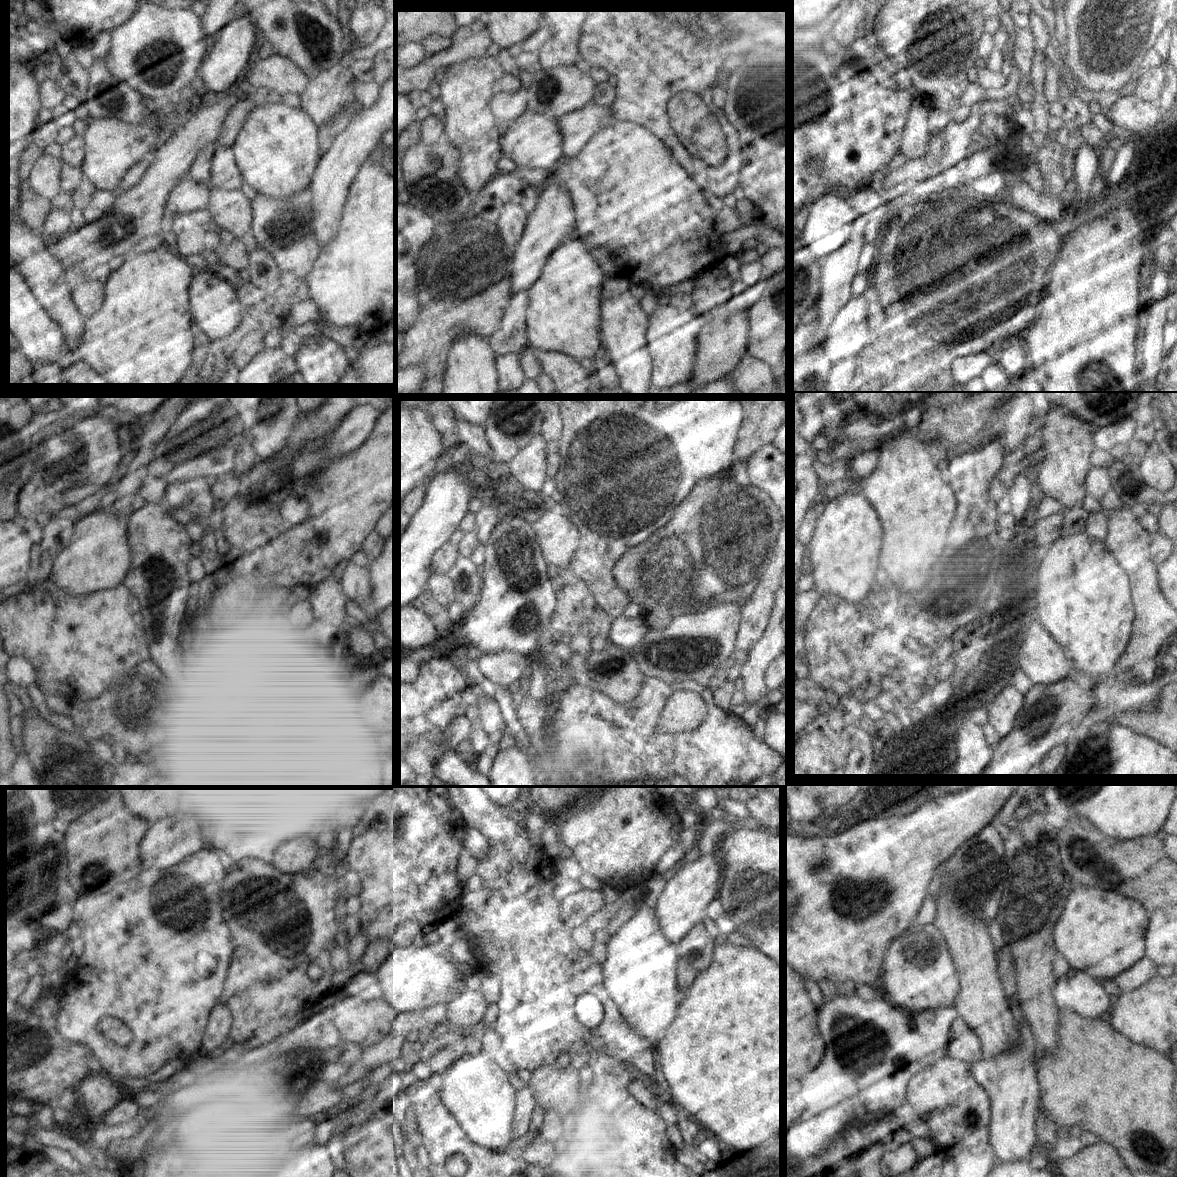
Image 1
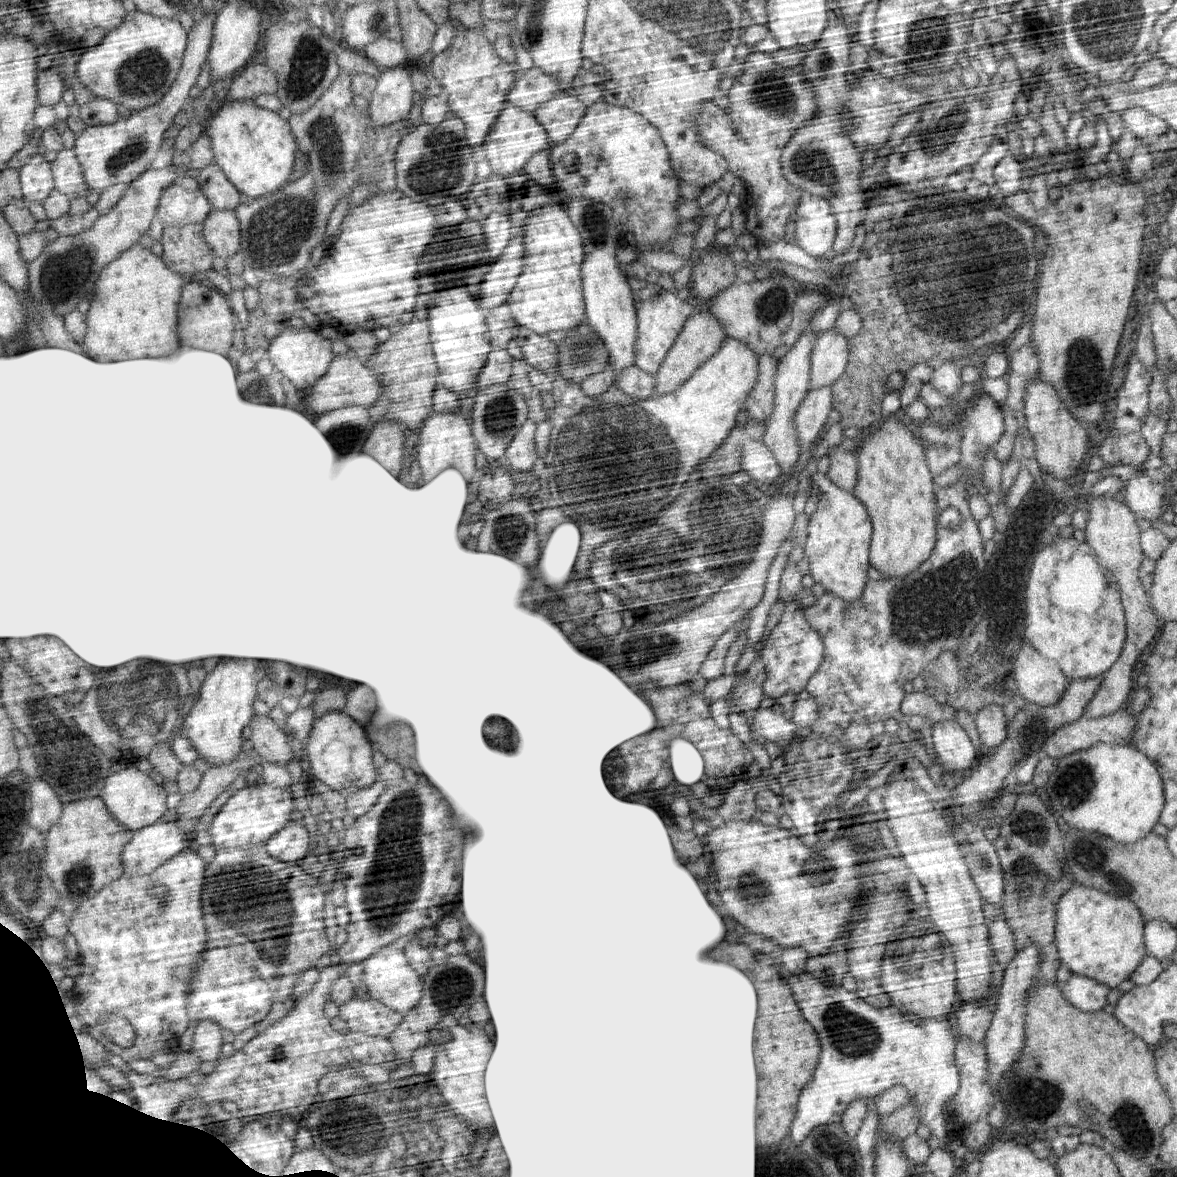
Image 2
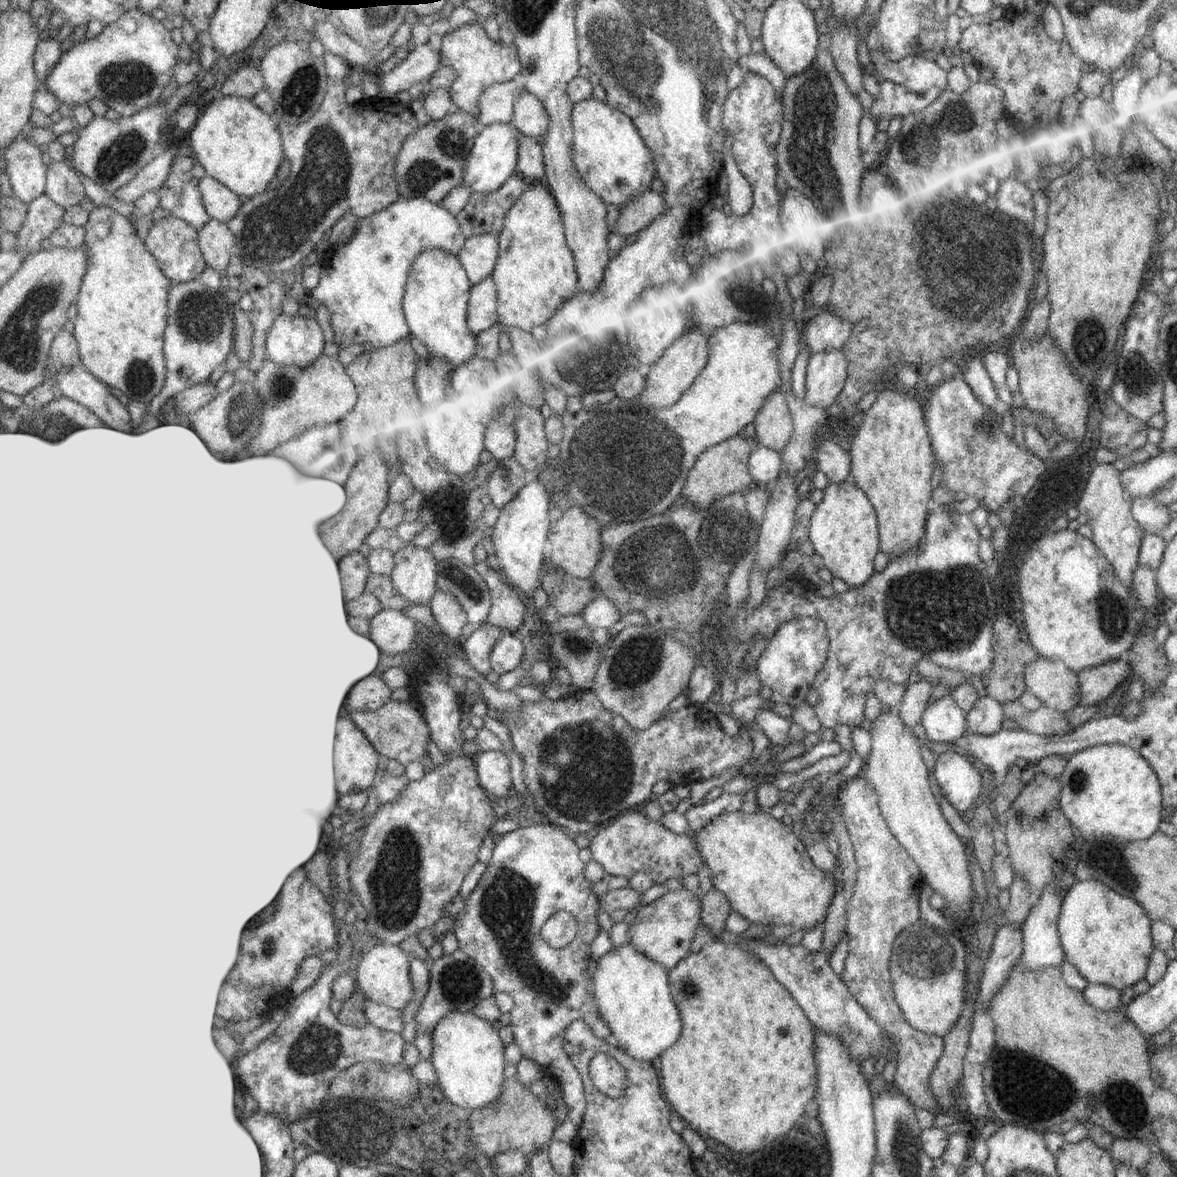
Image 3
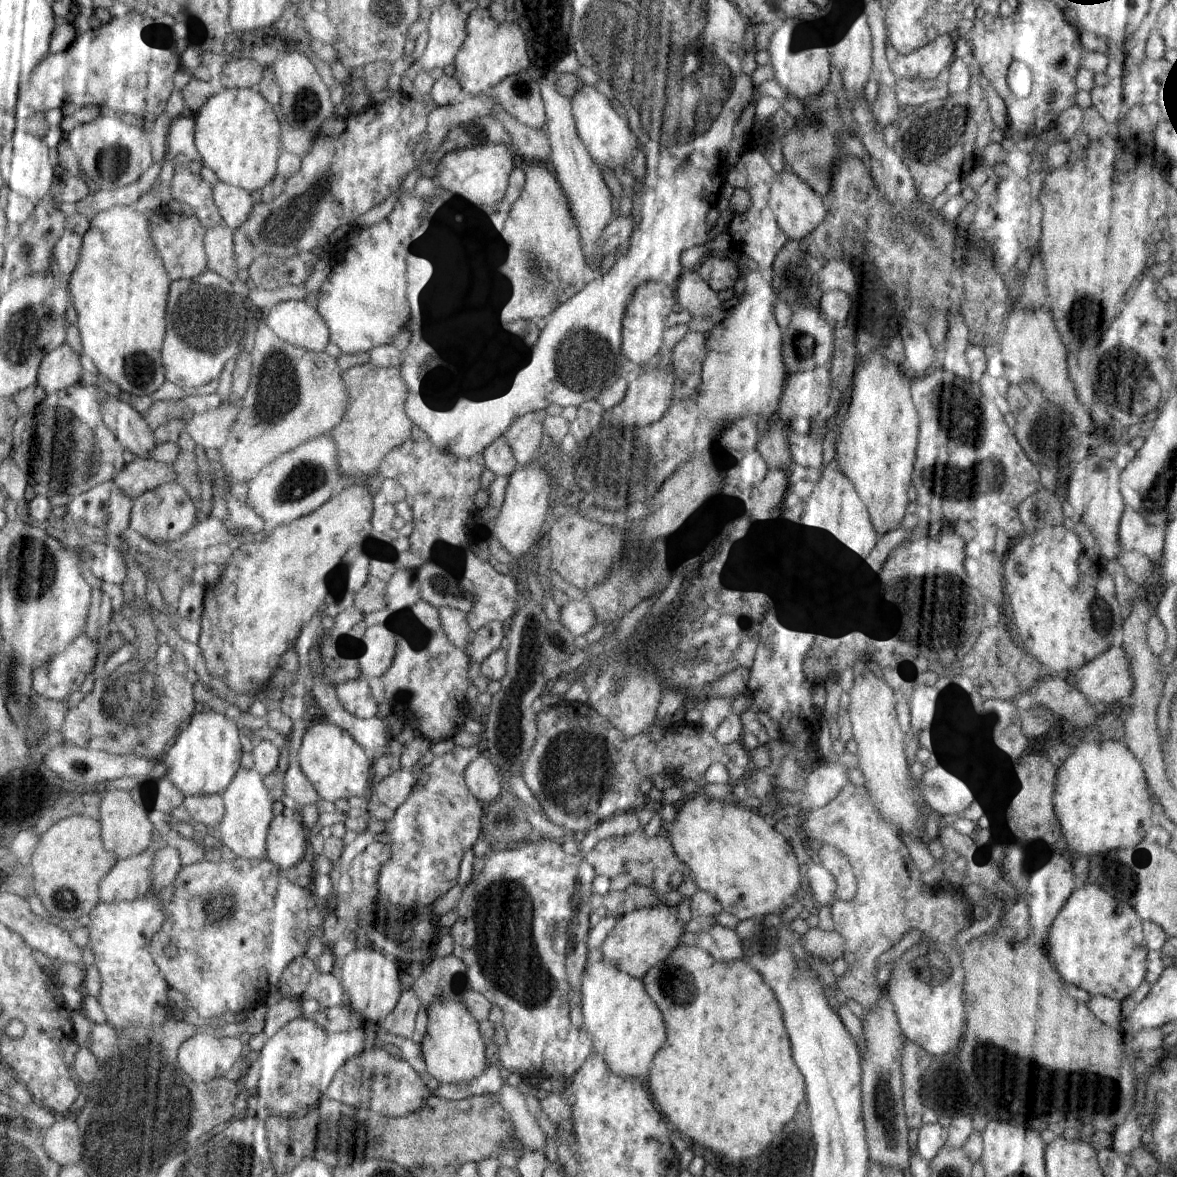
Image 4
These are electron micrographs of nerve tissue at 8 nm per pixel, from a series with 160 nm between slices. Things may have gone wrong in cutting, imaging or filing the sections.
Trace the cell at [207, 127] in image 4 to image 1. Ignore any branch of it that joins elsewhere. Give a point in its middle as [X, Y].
[278, 149]

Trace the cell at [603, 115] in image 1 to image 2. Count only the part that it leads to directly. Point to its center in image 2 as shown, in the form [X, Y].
[558, 116]

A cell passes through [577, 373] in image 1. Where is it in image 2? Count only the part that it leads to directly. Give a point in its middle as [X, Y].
[538, 352]

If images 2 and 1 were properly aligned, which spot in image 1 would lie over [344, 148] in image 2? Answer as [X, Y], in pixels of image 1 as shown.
[353, 138]

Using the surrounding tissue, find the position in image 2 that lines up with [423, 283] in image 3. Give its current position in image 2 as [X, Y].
[429, 281]

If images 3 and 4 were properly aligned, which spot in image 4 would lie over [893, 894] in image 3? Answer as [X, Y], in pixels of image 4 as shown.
[887, 896]

